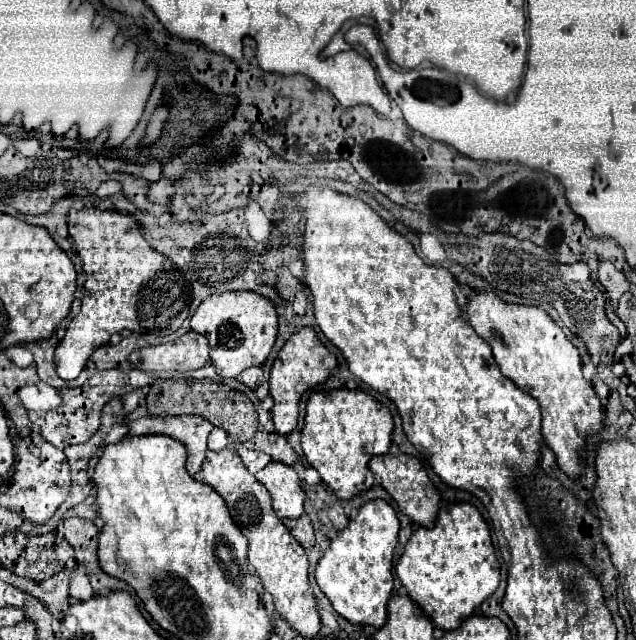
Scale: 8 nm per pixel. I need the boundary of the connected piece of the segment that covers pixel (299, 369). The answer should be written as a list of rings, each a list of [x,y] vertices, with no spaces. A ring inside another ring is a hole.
[[[304,326],[300,332],[296,332],[288,338],[288,342],[278,352],[272,372],[270,372],[270,396],[274,398],[272,420],[280,434],[286,436],[296,428],[300,396],[306,390],[310,390],[312,386],[322,384],[330,376],[332,368],[336,368],[336,356],[320,342],[320,338],[316,336],[316,332],[310,326]]]

